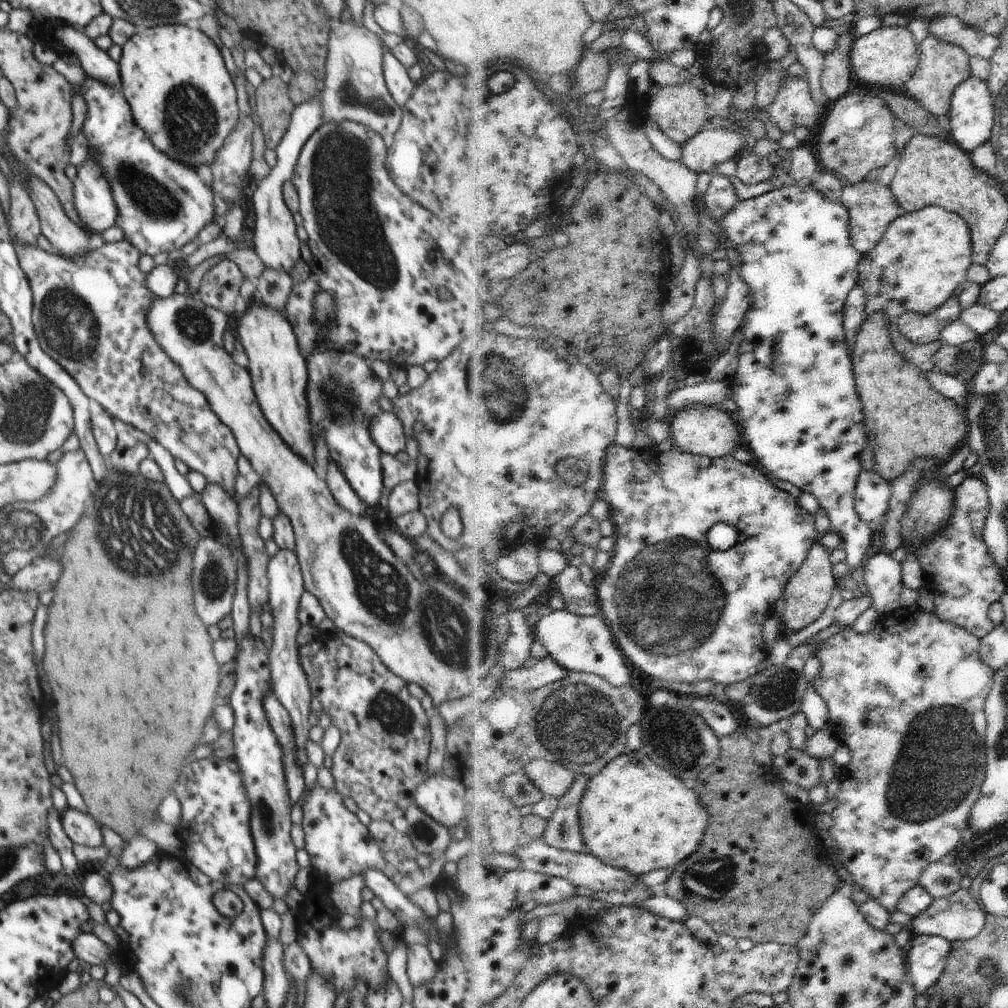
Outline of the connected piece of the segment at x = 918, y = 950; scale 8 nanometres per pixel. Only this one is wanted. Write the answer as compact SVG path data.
M940 935L914 937L909 949L909 979L920 997L942 976L951 948L952 942Z

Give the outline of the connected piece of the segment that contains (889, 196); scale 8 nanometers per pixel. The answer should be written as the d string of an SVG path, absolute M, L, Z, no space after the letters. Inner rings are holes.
M878 182L848 184L842 202L850 209L853 243L865 255L870 254L885 239L886 233L896 220L907 214L893 189Z

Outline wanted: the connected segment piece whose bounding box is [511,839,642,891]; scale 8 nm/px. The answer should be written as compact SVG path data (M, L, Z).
M538 839L532 844L526 846L517 846L511 854L520 856L522 866L526 870L534 872L542 872L550 876L564 877L573 882L577 887L584 886L590 889L610 891L610 890L630 890L634 886L640 886L638 876L624 868L616 868L615 866L606 864L601 858L588 851L569 851L555 846L546 844Z

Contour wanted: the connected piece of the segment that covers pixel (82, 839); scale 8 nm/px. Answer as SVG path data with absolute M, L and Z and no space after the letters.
M66 808L61 816L61 824L74 845L99 847L103 844L102 834L94 820L88 816L88 812Z

